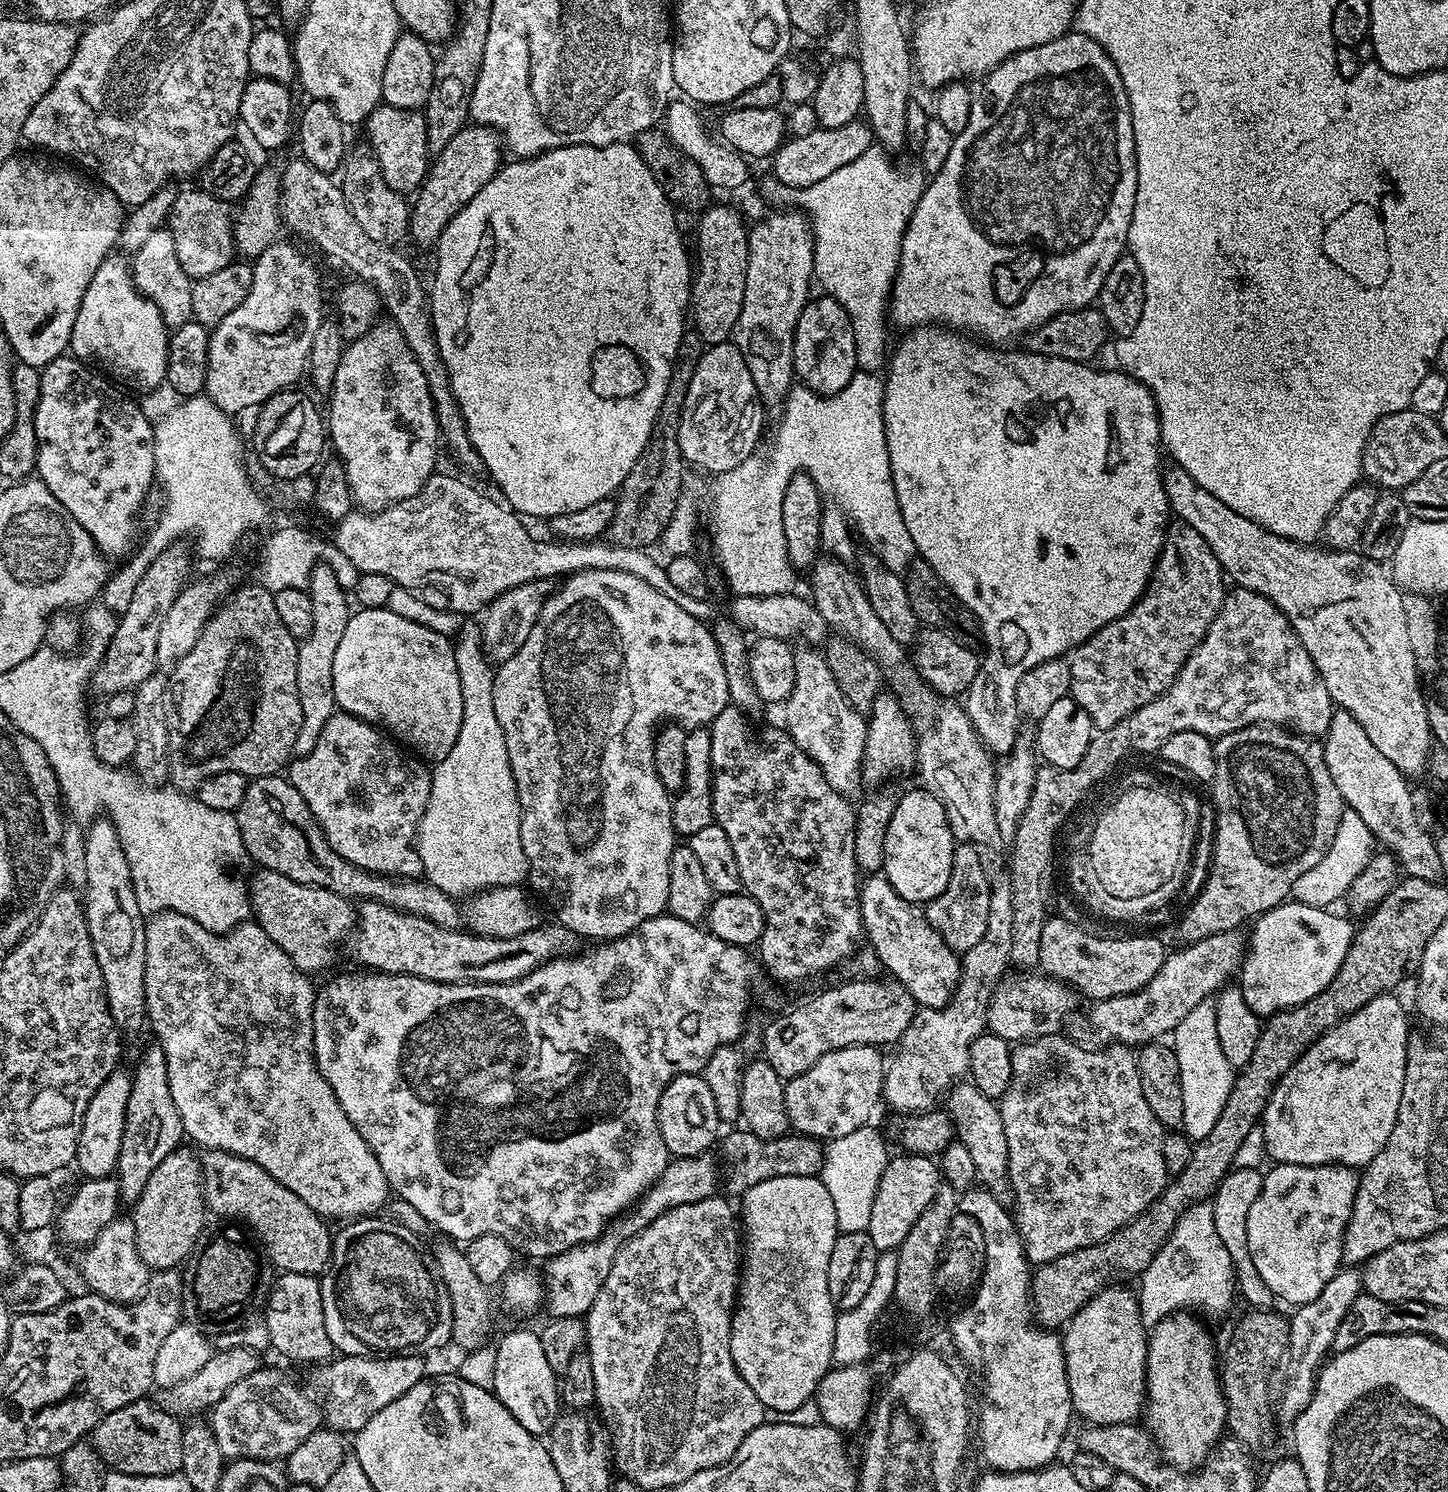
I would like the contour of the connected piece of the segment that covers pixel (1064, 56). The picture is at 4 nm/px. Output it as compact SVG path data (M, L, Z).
M1069 30L1042 46L1014 54L983 77L981 84L984 85L980 93L975 93L965 129L953 135L950 155L946 157L942 170L935 172L927 181L902 238L900 264L892 283L890 320L903 330L947 326L988 346L1008 346L1011 340L1019 341L1050 318L1089 307L1099 297L1106 274L1110 274L1110 266L1114 266L1114 262L1118 262L1128 248L1128 231L1138 186L1136 143L1126 86L1122 86L1122 78L1106 50L1102 50L1094 38L1081 32Z

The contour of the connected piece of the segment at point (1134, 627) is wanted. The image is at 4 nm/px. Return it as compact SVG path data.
M1173 519L1168 525L1168 535L1164 537L1156 568L1148 579L1148 588L1140 601L1129 612L1122 614L1122 618L1102 626L1102 630L1095 632L1070 653L1070 695L1078 702L1078 706L1082 706L1082 710L1086 710L1086 714L1090 714L1093 729L1103 730L1125 723L1139 708L1146 706L1146 702L1154 702L1154 698L1161 696L1174 683L1224 604L1224 584L1224 571L1220 568L1218 558L1214 558L1214 550L1206 546L1202 534L1198 534L1194 526L1186 526L1186 522Z

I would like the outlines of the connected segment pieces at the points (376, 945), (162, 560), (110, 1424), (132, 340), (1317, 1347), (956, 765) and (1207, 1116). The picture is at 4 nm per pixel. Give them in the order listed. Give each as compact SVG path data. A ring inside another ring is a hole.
M366 900L359 905L356 912L356 922L350 941L352 940L353 958L368 970L393 972L396 976L417 976L437 980L443 984L501 984L522 978L545 964L547 960L555 960L557 956L575 949L572 947L578 944L577 936L559 922L551 923L541 923L538 928L518 934L517 937L486 937L478 936L470 930L438 926L421 916L399 912L385 904Z
M180 542L172 544L166 551L153 557L146 570L143 569L136 578L133 597L126 610L119 615L115 634L92 674L90 684L93 689L102 694L130 692L155 673L159 620L170 610L171 603L185 587L190 570L192 556L184 546Z
M143 1399L106 1414L106 1418L92 1429L90 1442L111 1471L131 1476L170 1476L179 1473L182 1466L183 1433L177 1417Z
M109 254L98 266L94 278L90 278L90 286L86 286L86 294L82 294L78 318L74 318L70 352L117 385L144 392L165 383L170 330L164 325L158 306L134 286L129 261L116 255Z
M1343 1267L1335 1274L1335 1276L1326 1284L1324 1290L1320 1292L1318 1298L1297 1307L1289 1317L1289 1348L1290 1362L1288 1362L1288 1370L1284 1378L1284 1384L1280 1389L1280 1400L1282 1407L1287 1411L1293 1411L1294 1414L1300 1416L1302 1410L1306 1408L1312 1401L1313 1390L1315 1388L1315 1379L1318 1375L1319 1368L1323 1365L1325 1358L1329 1355L1328 1350L1331 1348L1338 1330L1342 1324L1342 1320L1351 1313L1357 1298L1363 1293L1363 1273L1357 1267Z
M824 554L817 559L810 569L812 575L811 604L822 614L829 629L833 633L842 635L847 640L853 640L867 656L874 658L874 662L884 673L887 687L896 696L903 710L907 713L913 724L913 731L916 733L916 762L915 771L920 771L919 783L924 791L934 794L944 804L948 825L952 831L952 837L962 844L972 844L979 850L992 848L995 844L1001 843L1000 831L998 830L998 818L994 810L994 782L996 772L994 769L994 756L981 744L976 735L965 709L955 699L941 696L939 692L933 691L931 687L920 676L915 664L912 663L905 645L894 640L893 635L886 630L885 625L874 614L874 609L867 600L861 581L857 573L847 568L845 561L840 558L833 558Z
M1205 1002L1194 1006L1182 1022L1170 1033L1170 1047L1176 1052L1178 1071L1182 1086L1182 1131L1189 1140L1195 1142L1206 1138L1214 1130L1214 1122L1222 1115L1222 1106L1230 1098L1234 1079L1233 1066L1226 1060L1218 1040L1218 1023L1215 1016L1216 1005Z

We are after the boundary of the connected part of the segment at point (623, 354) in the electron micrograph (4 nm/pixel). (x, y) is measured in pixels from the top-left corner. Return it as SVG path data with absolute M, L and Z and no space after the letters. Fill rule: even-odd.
M621 142L619 144L607 144L601 148L595 148L589 144L575 144L574 146L562 146L561 148L552 148L548 152L543 152L537 156L527 158L516 158L511 161L513 164L505 163L454 218L442 230L440 239L434 245L436 251L436 277L430 280L430 309L432 315L432 326L437 338L437 349L442 354L442 362L448 371L450 386L458 406L462 410L462 418L468 427L468 437L474 446L474 450L480 455L480 464L482 468L492 475L494 483L500 487L499 495L506 501L507 507L515 510L521 517L528 516L546 516L553 518L558 515L570 514L571 511L583 510L586 506L591 506L600 499L611 497L619 489L623 480L638 461L642 454L647 440L650 438L651 428L654 426L659 407L662 406L663 395L666 394L667 383L671 376L671 366L675 362L676 351L683 338L686 325L686 313L690 308L690 293L692 291L692 278L694 275L693 265L690 263L690 252L684 249L684 240L680 237L680 228L676 225L677 209L666 198L662 186L650 174L646 162L637 154L635 147L631 143Z

